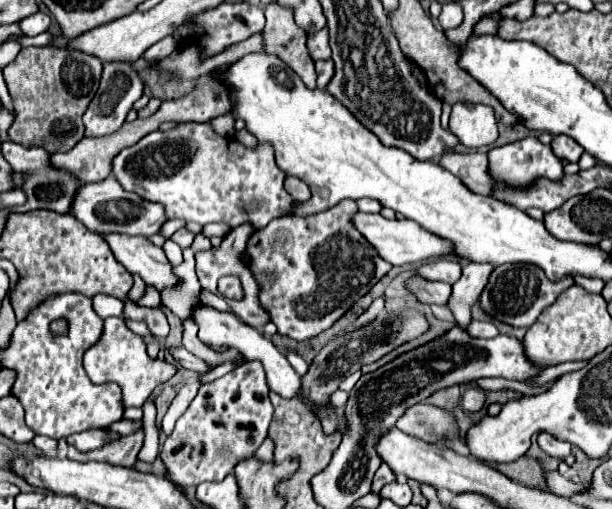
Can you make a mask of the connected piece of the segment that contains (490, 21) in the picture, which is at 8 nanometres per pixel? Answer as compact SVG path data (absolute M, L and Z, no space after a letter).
M485 18L475 26L475 34L495 34L499 30L497 18Z

